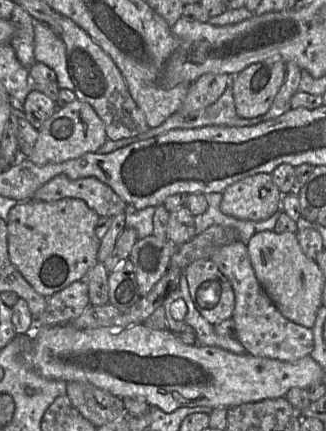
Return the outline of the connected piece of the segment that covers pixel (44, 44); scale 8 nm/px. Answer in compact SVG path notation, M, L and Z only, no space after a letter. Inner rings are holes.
M34 19L34 59L44 63L56 73L60 89L74 91L67 69L66 47L62 39L45 23Z

